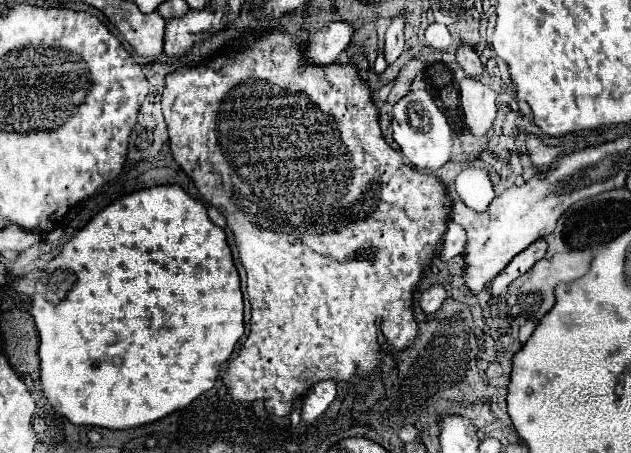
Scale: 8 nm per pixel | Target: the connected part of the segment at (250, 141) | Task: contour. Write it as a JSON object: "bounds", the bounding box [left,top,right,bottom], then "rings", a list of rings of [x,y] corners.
{"bounds":[161,29,453,417],"rings":[[[281,29],[243,33],[239,39],[233,39],[217,55],[205,59],[203,63],[179,67],[177,71],[169,73],[165,77],[161,105],[169,131],[169,147],[173,151],[173,159],[193,179],[201,197],[213,207],[221,209],[223,217],[227,219],[227,227],[235,235],[235,245],[247,271],[247,293],[253,311],[249,335],[239,355],[231,359],[227,369],[227,391],[235,401],[247,403],[247,407],[251,407],[253,401],[261,399],[265,401],[265,409],[269,415],[287,417],[295,403],[301,401],[307,391],[323,379],[331,379],[335,383],[353,383],[355,379],[365,379],[383,363],[383,357],[387,353],[377,343],[377,319],[381,319],[381,331],[391,351],[403,351],[413,345],[419,333],[417,321],[413,317],[413,295],[417,285],[423,281],[425,267],[431,265],[431,259],[439,251],[453,211],[453,201],[445,189],[445,183],[439,177],[415,171],[385,141],[379,127],[379,111],[373,101],[371,87],[363,77],[359,77],[359,69],[355,63],[307,63],[305,43],[295,33],[287,33]]]}

